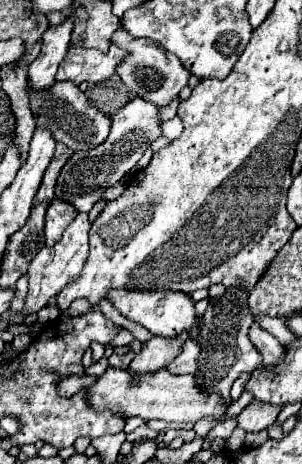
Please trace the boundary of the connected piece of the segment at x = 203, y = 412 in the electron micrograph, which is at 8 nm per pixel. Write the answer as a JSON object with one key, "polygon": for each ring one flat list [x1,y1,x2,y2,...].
{"polygon":[[107,368,103,376,89,388,93,408,109,408,115,414,123,412,125,416,139,416,143,420,165,420,173,424,195,424,201,418,225,420,227,404,219,392,207,392,197,382,195,376,175,376,167,370,159,370,151,376,143,376,143,380,133,386,131,374,119,368]]}

